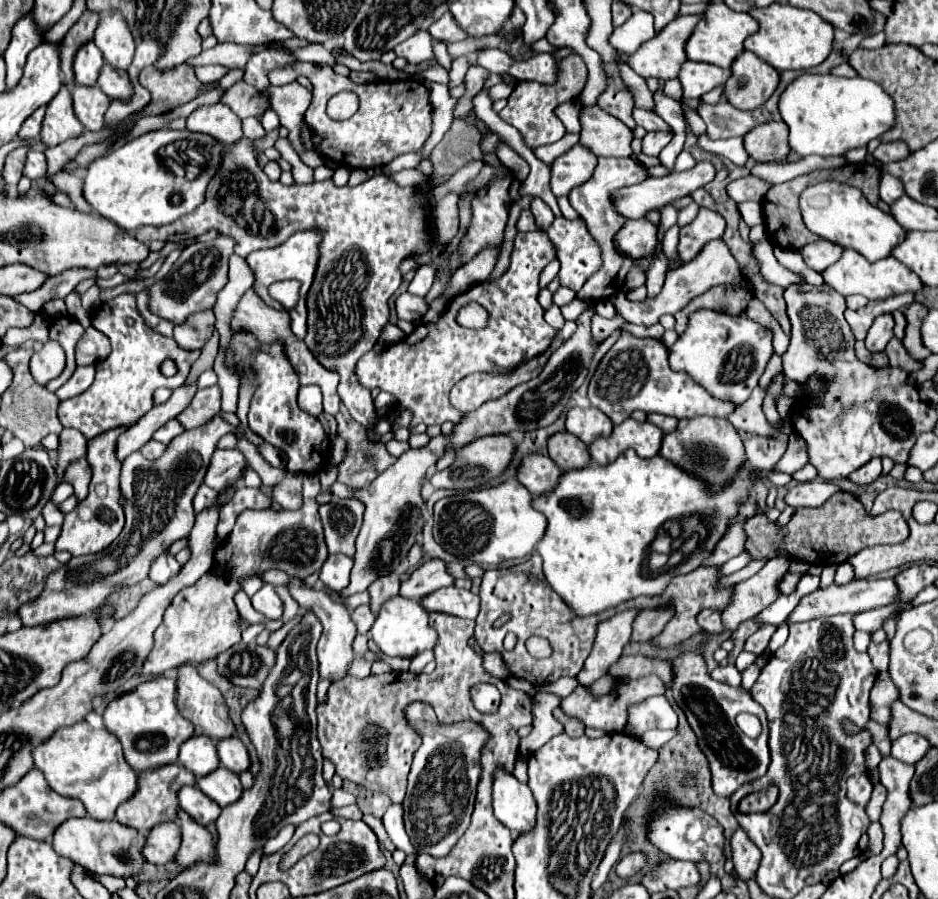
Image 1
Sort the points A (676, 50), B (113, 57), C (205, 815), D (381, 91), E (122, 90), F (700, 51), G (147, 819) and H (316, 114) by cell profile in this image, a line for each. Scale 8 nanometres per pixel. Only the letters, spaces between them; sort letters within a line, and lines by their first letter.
A
B
C
D H
E
F
G

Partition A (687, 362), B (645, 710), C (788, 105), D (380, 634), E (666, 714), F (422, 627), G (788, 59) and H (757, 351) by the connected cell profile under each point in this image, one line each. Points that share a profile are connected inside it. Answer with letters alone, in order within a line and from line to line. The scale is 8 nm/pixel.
A H
B E
C
D F
G

